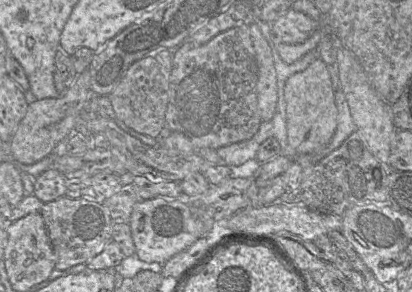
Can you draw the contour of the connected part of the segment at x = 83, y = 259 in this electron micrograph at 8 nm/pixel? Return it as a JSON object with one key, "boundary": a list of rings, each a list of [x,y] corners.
{"boundary":[[[67,196],[44,203],[41,211],[54,254],[55,268],[67,270],[79,264],[87,264],[99,255],[112,240],[113,220],[108,209],[83,197],[71,199]]]}

